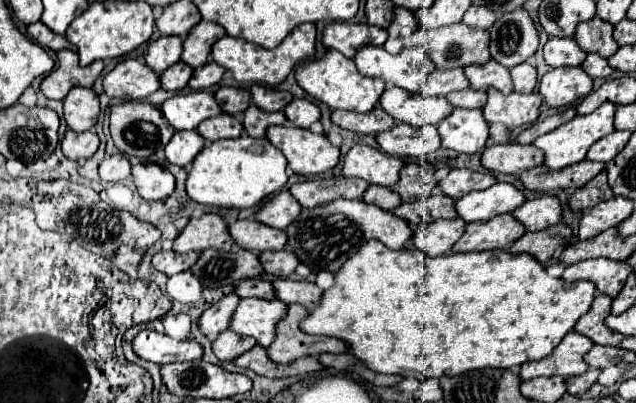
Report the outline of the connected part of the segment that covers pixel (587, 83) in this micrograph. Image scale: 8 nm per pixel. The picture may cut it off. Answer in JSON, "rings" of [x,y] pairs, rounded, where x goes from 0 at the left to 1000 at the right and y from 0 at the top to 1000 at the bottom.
{"rings":[[[914,164],[869,169],[847,203],[847,233],[863,268],[892,268],[920,243],[932,218],[932,199]]]}

